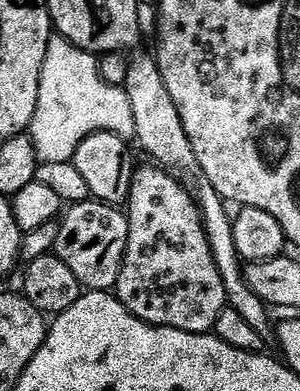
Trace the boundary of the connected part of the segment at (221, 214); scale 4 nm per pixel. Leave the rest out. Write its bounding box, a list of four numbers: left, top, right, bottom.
[124,57,276,343]

